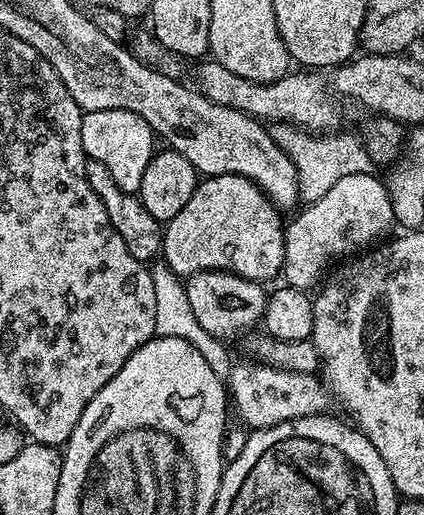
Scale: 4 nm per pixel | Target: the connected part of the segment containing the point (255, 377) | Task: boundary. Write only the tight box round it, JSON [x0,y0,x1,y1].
[226,360,330,430]

